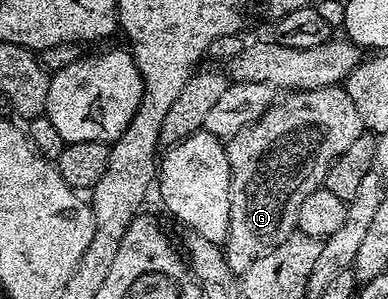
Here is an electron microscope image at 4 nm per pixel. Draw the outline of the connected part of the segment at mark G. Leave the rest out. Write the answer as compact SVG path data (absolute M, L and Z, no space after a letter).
M343 86L331 88L309 88L296 90L285 95L281 104L273 103L257 118L227 141L228 161L232 175L230 190L230 230L226 244L229 263L237 273L244 273L260 256L265 256L271 248L297 231L296 219L298 206L302 206L306 194L321 187L326 170L344 150L344 145L354 142L365 131L362 118L358 118L358 109L350 102Z

